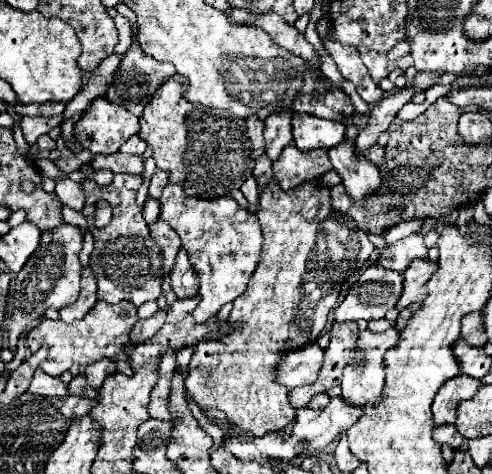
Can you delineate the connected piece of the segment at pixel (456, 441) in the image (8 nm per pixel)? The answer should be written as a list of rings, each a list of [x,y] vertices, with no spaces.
[[[442,425],[442,427],[434,429],[434,441],[438,445],[448,445],[452,449],[458,449],[464,439],[460,437],[460,433],[456,431],[454,425]]]

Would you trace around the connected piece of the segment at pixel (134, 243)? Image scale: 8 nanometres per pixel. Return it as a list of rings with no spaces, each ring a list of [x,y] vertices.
[[[116,175],[106,187],[100,187],[90,179],[82,183],[86,193],[86,207],[82,213],[86,213],[90,223],[98,201],[106,201],[112,207],[112,221],[102,229],[92,227],[94,251],[90,255],[90,267],[94,269],[98,281],[98,299],[108,303],[132,301],[136,307],[140,307],[146,301],[156,301],[162,293],[164,265],[160,261],[160,249],[156,249],[156,243],[148,233],[148,225],[144,223],[142,207],[136,203],[140,185],[142,179],[132,175]]]

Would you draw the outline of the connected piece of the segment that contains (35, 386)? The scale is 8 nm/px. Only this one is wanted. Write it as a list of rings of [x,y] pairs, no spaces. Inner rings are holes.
[[[42,369],[36,371],[28,391],[34,395],[42,395],[42,397],[66,397],[66,395],[70,395],[66,383],[62,383],[58,377],[46,375]]]

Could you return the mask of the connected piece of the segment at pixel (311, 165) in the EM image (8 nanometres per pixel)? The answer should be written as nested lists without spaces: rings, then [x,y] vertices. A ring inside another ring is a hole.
[[[294,143],[284,147],[282,155],[272,163],[274,177],[282,189],[292,189],[304,181],[316,179],[332,169],[326,149],[300,151]]]

